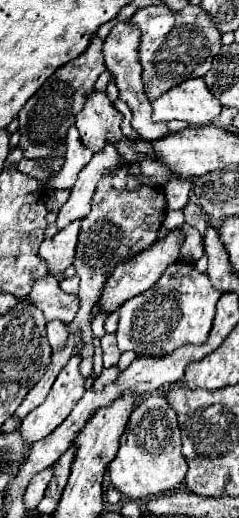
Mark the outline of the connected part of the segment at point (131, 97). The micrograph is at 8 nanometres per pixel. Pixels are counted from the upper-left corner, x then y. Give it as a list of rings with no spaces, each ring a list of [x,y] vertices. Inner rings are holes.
[[[130,21],[126,23],[118,23],[112,33],[108,35],[108,39],[104,41],[104,61],[106,61],[106,67],[108,71],[112,71],[114,75],[114,81],[120,89],[120,99],[130,107],[132,111],[132,129],[144,139],[144,141],[156,141],[156,139],[162,139],[162,137],[168,137],[172,131],[164,125],[164,123],[154,123],[152,121],[152,105],[150,101],[146,99],[146,93],[144,93],[144,87],[142,87],[142,79],[140,79],[140,63],[138,63],[138,43],[140,43],[140,33],[138,29],[134,29],[134,25]]]

